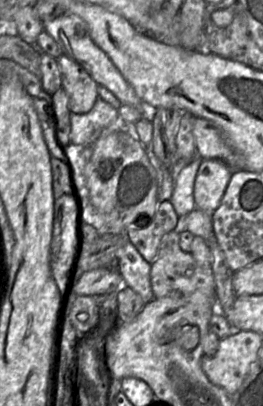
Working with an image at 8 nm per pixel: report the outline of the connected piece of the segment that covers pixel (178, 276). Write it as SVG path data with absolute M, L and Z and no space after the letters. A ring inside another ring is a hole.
M175 230L165 234L158 247L154 262L151 264L150 283L154 298L161 298L172 292L193 293L198 289L215 289L211 266L201 266L191 253L182 251L179 233Z

